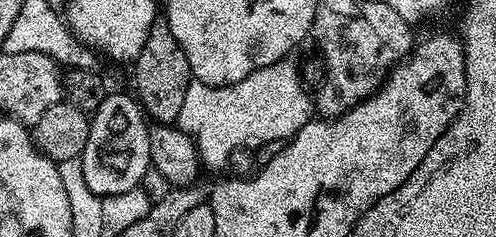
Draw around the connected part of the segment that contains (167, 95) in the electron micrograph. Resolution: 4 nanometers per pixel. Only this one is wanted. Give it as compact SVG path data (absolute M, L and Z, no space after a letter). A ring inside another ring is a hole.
M156 19L155 25L149 30L149 38L145 38L141 54L133 61L133 68L135 92L143 103L142 111L147 111L155 119L156 125L174 125L181 114L181 102L185 102L185 90L189 90L193 77L185 50L181 50L181 42L173 38L173 30L169 30L166 20Z

